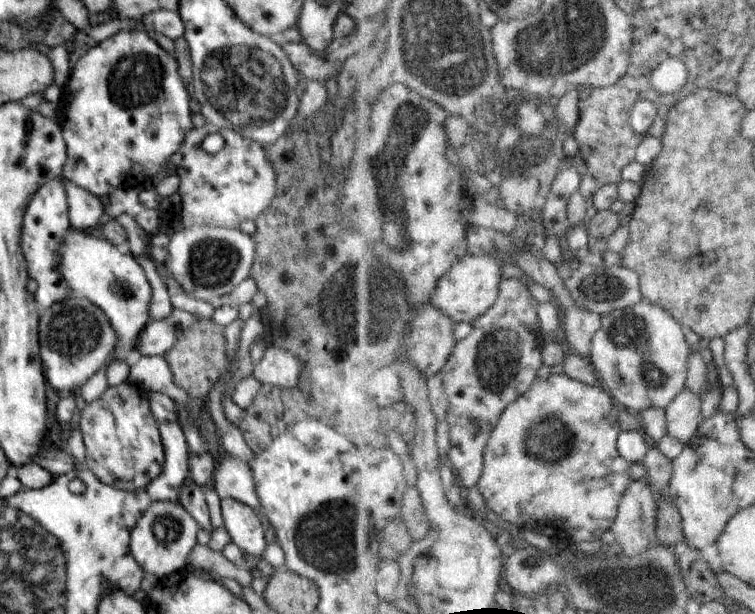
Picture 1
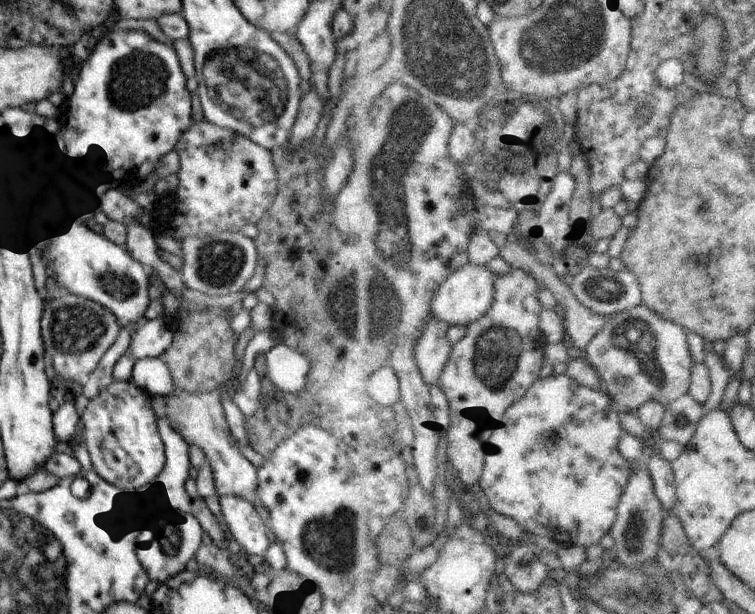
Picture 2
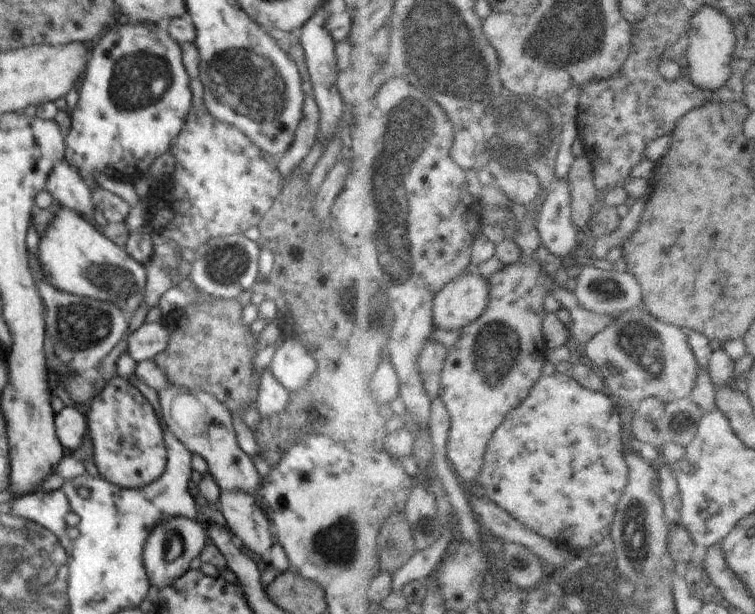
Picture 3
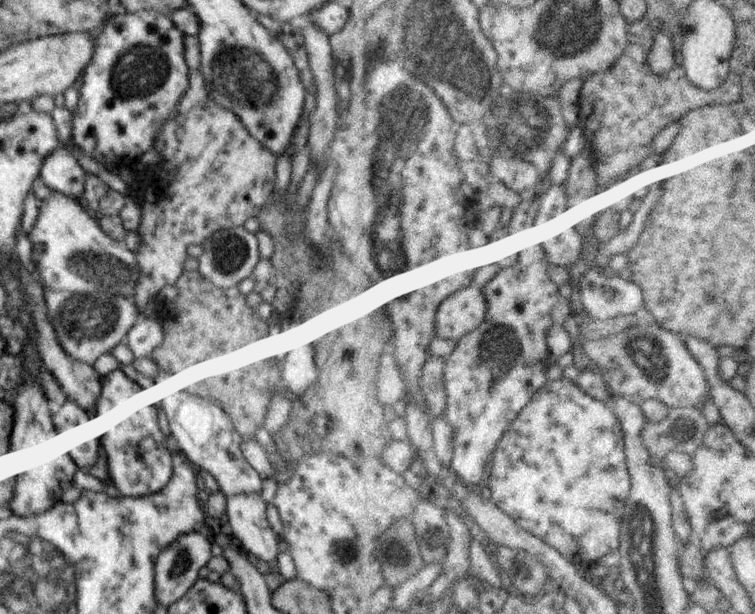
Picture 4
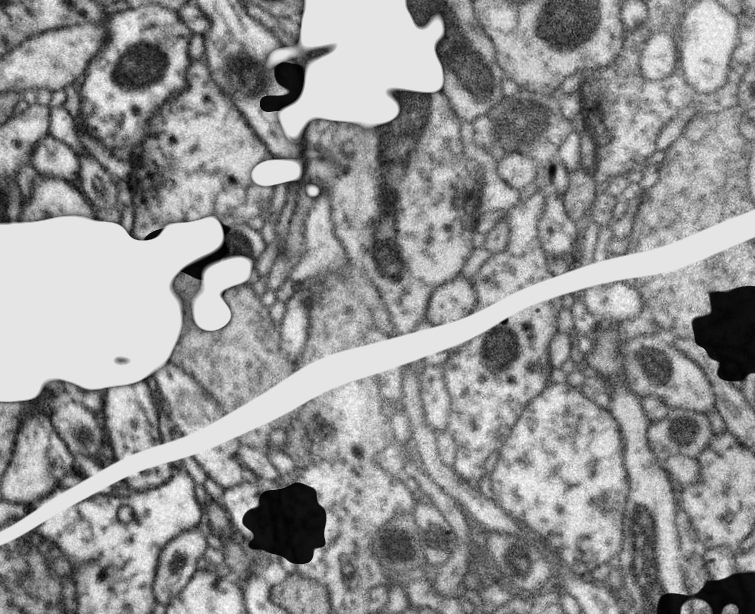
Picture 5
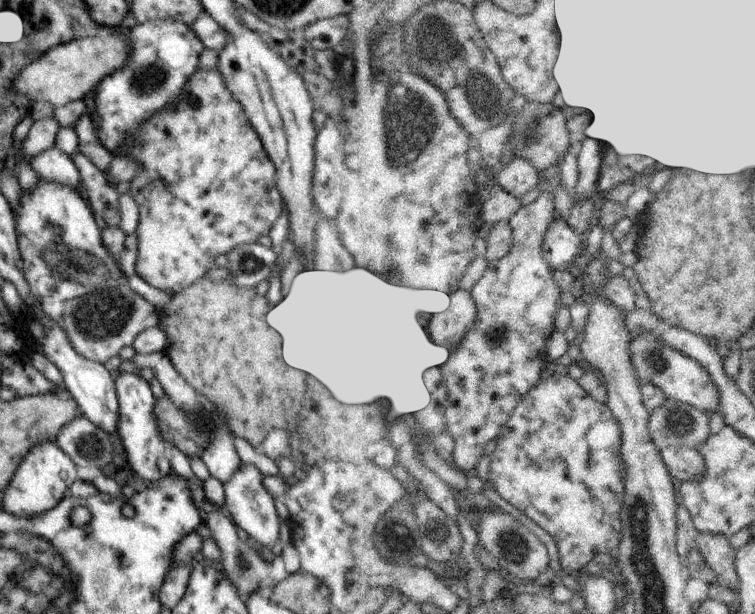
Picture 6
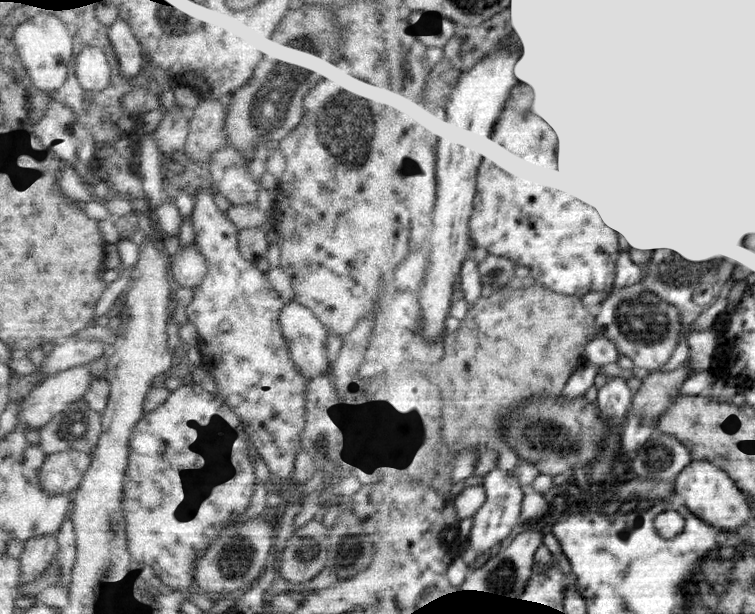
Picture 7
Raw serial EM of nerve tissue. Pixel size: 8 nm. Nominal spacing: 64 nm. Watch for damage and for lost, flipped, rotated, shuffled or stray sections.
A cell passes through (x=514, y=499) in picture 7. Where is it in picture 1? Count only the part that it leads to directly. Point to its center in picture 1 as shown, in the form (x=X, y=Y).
(x=246, y=533)

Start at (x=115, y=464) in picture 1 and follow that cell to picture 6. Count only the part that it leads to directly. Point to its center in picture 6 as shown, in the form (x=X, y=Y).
(x=149, y=456)

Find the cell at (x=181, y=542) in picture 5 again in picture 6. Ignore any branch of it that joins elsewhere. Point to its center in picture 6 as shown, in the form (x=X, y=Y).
(x=177, y=579)

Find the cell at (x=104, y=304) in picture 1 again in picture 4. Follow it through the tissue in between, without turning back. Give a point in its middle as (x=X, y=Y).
(x=71, y=252)

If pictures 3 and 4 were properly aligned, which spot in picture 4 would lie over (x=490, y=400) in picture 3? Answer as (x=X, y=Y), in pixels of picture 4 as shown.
(x=493, y=406)

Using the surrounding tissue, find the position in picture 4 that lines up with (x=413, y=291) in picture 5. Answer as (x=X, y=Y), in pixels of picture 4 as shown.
(x=420, y=307)

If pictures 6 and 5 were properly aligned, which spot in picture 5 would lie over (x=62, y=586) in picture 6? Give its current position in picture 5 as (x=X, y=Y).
(x=64, y=590)

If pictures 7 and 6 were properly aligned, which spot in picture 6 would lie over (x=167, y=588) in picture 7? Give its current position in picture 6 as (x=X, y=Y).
(x=582, y=576)

